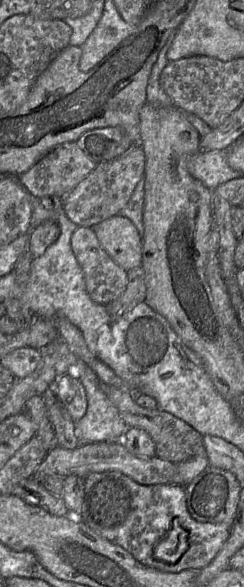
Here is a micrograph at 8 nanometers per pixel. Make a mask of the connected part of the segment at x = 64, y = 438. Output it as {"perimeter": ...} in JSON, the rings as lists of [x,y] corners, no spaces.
{"perimeter":[[[48,389],[42,396],[55,430],[57,445],[68,450],[76,449],[81,445],[76,434],[77,423],[72,420],[54,390]]]}

